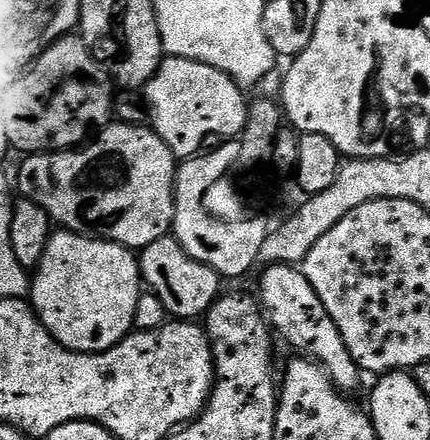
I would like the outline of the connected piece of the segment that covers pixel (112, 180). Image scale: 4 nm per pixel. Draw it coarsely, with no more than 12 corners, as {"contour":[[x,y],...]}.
{"contour":[[148,125],[31,154],[22,195],[134,252],[172,231],[179,162]]}

